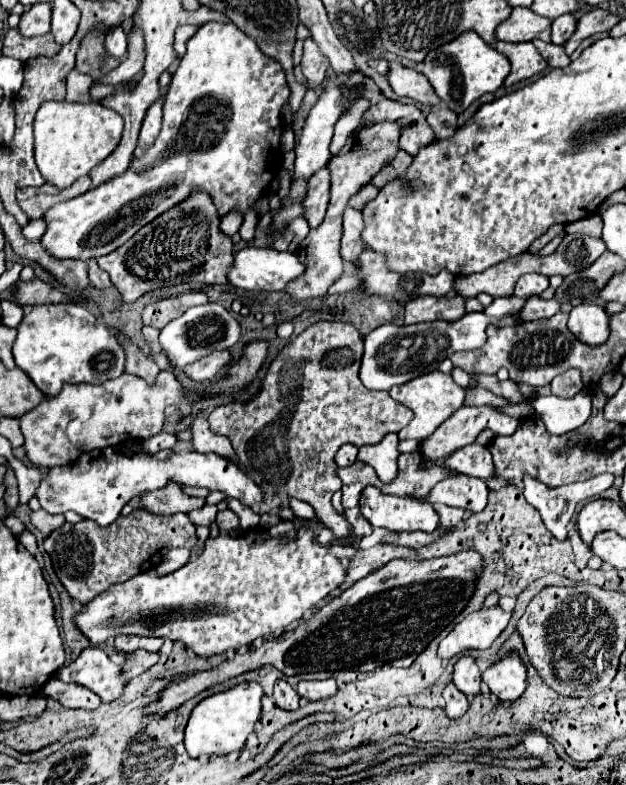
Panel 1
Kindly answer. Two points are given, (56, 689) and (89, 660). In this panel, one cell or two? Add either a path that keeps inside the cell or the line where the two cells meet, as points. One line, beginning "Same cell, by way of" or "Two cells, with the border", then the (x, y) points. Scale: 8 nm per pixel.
Two cells, with the border (55, 676), (63, 682), (77, 683), (90, 688), (101, 697), (102, 703)

